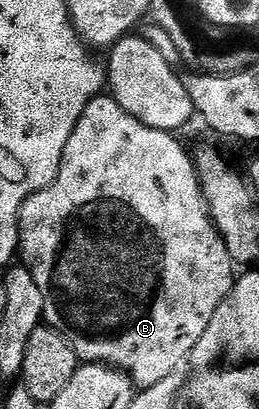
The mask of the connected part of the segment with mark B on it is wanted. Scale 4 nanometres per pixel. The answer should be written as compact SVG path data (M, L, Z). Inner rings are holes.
M111 95L95 97L86 107L84 117L78 123L70 143L66 143L60 174L56 176L54 183L30 195L20 212L19 252L22 257L24 253L23 264L32 270L44 296L45 318L57 317L61 321L59 324L81 362L115 367L130 376L133 384L140 389L149 389L168 381L171 373L183 361L185 364L191 358L194 343L202 339L202 331L206 331L210 315L214 315L214 311L218 311L218 303L222 303L222 299L230 295L238 276L230 251L226 249L222 235L208 214L208 205L204 202L192 153L184 150L183 143L176 137L179 136L173 135L167 129L155 129L142 123L125 111Z

